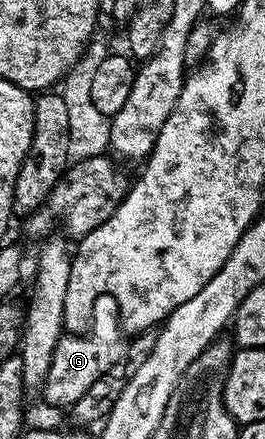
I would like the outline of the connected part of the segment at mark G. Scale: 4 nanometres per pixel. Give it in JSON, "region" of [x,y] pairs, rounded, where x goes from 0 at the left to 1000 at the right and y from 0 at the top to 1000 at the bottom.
{"region":[[[396,667],[362,681],[347,699],[355,736],[332,763],[238,763],[211,781],[174,868],[151,884],[155,902],[181,920],[268,927],[396,850],[442,843],[475,804],[479,761],[460,756],[445,724],[445,692],[423,672]]]}

